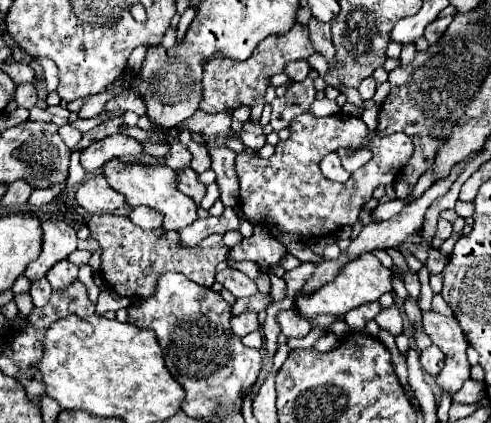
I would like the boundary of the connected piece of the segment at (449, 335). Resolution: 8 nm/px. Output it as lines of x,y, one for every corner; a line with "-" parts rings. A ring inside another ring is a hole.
422,311
424,331
445,355
445,363
436,383
442,393
454,395
470,377
470,363
466,359
466,335
462,333
456,317
444,317
434,311

